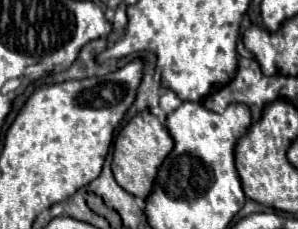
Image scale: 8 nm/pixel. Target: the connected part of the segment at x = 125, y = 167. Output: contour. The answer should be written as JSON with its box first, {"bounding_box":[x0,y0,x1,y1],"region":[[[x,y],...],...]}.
{"bounding_box":[112,110,174,198],"region":[[[148,110],[138,112],[116,136],[114,140],[114,160],[112,160],[112,172],[116,182],[130,194],[146,198],[150,194],[150,186],[154,184],[154,174],[158,172],[158,166],[162,164],[162,158],[174,148],[174,140],[170,138],[170,132],[158,122],[154,114]]]}

